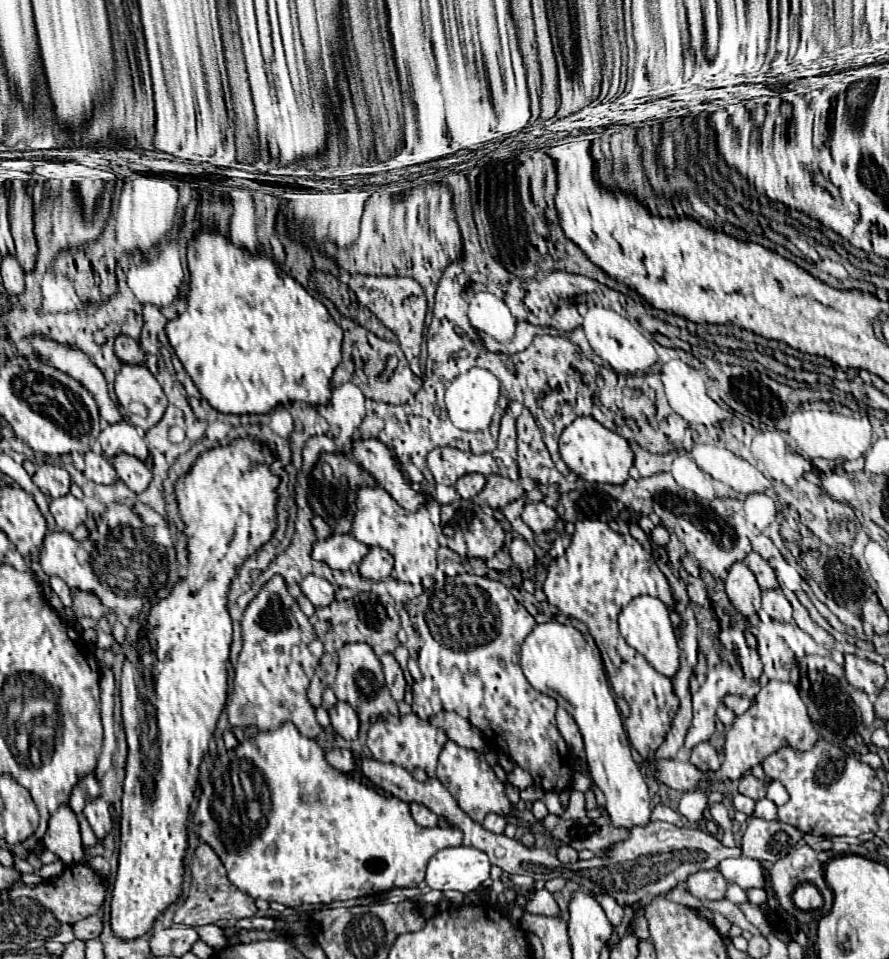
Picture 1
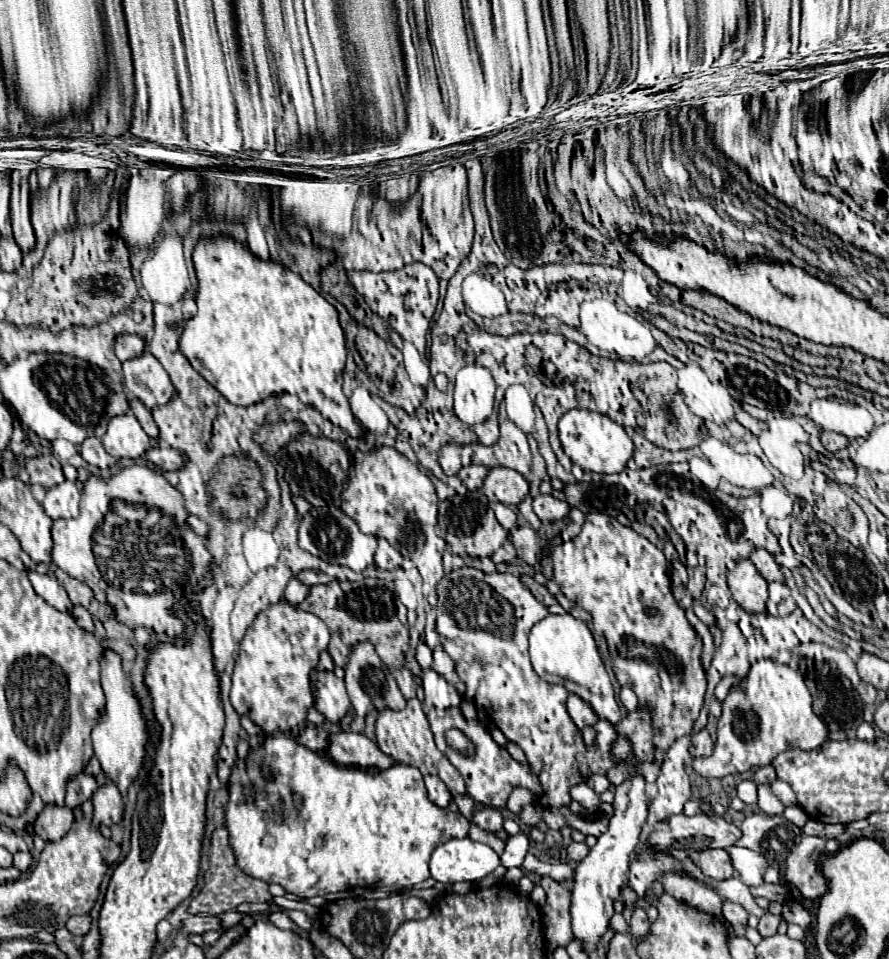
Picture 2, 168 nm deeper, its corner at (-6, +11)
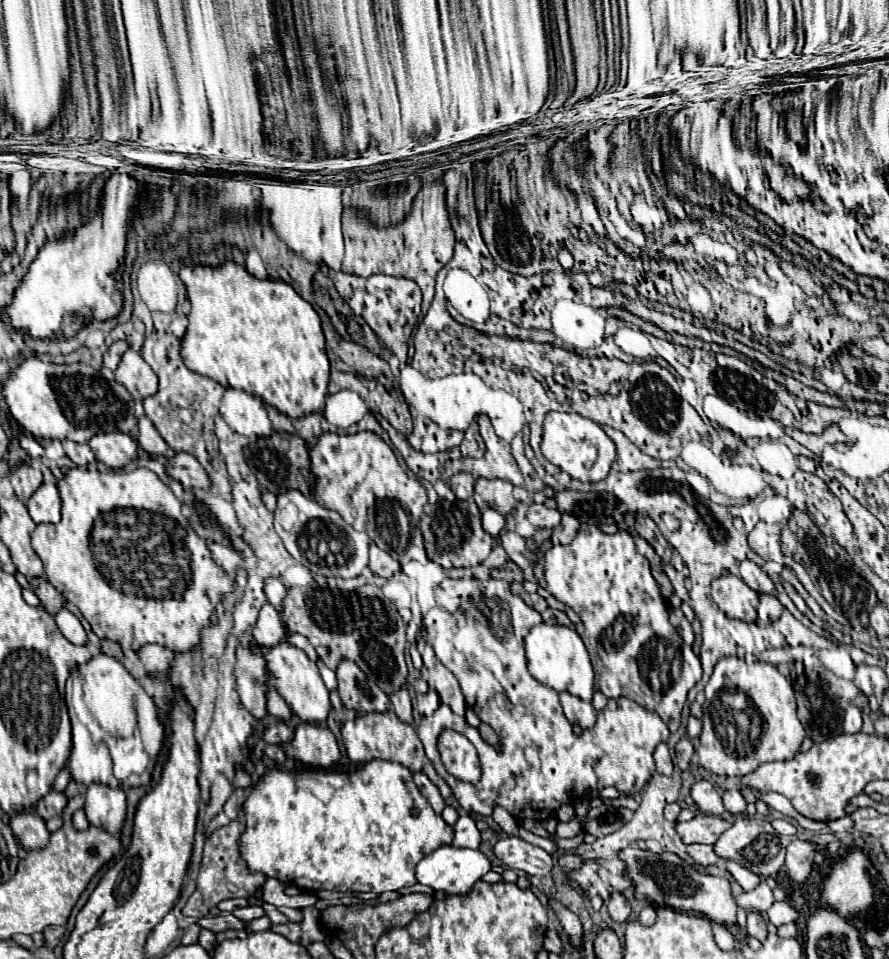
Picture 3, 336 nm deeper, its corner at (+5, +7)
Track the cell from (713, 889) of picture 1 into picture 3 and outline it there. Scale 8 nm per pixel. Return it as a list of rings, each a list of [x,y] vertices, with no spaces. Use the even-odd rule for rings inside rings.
[[[687,845],[687,853],[693,857],[693,861],[701,867],[707,867],[707,865],[717,865],[719,863],[719,857],[715,855],[713,847],[711,845]]]

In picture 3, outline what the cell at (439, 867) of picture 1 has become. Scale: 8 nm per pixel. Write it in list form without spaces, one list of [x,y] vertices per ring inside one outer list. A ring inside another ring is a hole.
[[[443,845],[417,863],[417,881],[421,885],[429,885],[435,891],[445,891],[447,895],[461,895],[467,893],[473,887],[473,883],[479,881],[487,871],[491,871],[491,863],[487,855],[483,855],[479,849]]]

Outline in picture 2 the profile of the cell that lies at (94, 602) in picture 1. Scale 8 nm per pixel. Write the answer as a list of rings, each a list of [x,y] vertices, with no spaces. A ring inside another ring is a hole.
[[[56,569],[56,579],[58,579],[58,583],[66,589],[66,593],[68,593],[68,597],[70,597],[72,605],[88,607],[88,605],[90,605],[90,601],[94,599],[92,589],[90,589],[88,585],[84,585],[82,581],[76,581],[76,579],[74,579],[74,577],[70,577],[68,573],[64,573],[64,571]]]

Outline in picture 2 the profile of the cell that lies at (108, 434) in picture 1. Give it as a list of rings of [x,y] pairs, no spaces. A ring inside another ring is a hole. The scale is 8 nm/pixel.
[[[132,411],[110,421],[102,443],[116,459],[138,459],[150,449],[150,437],[144,433]]]

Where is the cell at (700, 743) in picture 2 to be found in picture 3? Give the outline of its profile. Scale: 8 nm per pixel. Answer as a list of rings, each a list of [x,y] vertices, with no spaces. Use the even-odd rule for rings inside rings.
[[[681,737],[681,741],[675,747],[675,755],[677,755],[679,769],[687,769],[693,757],[693,743],[689,741],[689,737]]]

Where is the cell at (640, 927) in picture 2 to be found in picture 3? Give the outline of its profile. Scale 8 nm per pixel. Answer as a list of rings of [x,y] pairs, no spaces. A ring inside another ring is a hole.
[[[619,893],[611,895],[611,901],[607,903],[607,909],[609,909],[609,915],[611,915],[611,919],[615,923],[625,923],[629,919],[629,915],[631,915],[629,901]]]

